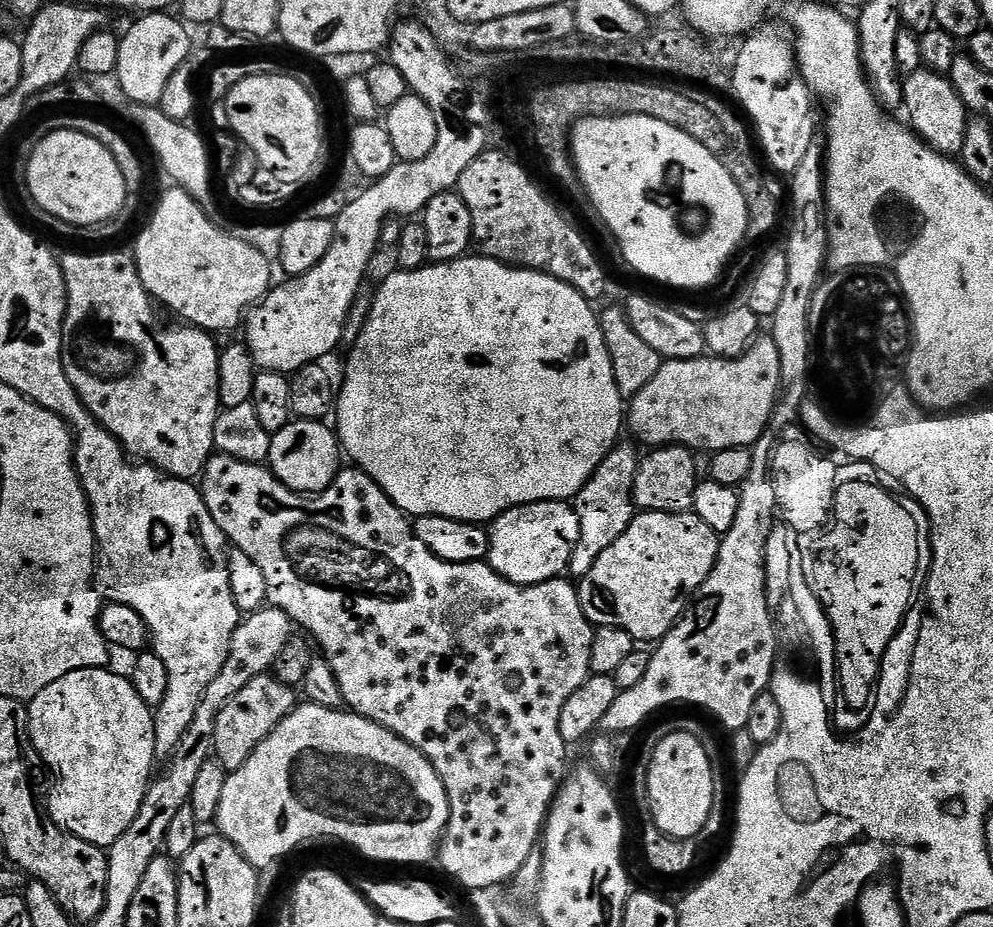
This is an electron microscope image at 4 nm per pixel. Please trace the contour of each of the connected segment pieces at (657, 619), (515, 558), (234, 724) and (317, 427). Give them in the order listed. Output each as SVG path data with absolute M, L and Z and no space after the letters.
M689 510L686 512L646 512L641 511L633 516L630 526L618 538L618 542L606 546L602 554L598 554L598 562L590 566L590 570L578 584L580 605L586 618L593 626L605 628L614 626L626 630L633 640L643 642L652 640L659 642L669 630L680 621L684 609L688 607L690 598L706 582L706 578L714 570L721 537L702 518Z
M543 500L503 512L491 521L487 534L486 563L499 576L521 586L541 584L568 572L568 563L580 537L580 519L571 503Z
M265 674L246 682L218 714L212 734L214 759L223 766L225 772L237 772L254 754L254 750L288 715L296 708L298 692L291 684L284 684L275 675Z
M293 419L285 424L282 430L272 433L272 445L267 463L273 476L280 479L290 490L315 494L325 492L334 481L337 472L341 471L340 456L342 445L337 433L327 423L319 420Z

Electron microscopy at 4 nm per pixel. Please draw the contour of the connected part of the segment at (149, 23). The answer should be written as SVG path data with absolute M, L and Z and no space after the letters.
M167 11L141 15L133 19L136 21L129 26L128 33L120 36L114 80L120 83L119 91L128 100L133 100L133 105L159 105L162 90L166 90L166 82L170 82L170 74L174 74L174 70L178 70L194 50L194 43L188 37L189 29L173 16Z

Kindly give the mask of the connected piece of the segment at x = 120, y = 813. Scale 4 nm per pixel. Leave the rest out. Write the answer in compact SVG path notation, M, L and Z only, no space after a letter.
M108 666L83 668L62 674L58 682L50 682L46 690L33 696L26 704L32 744L41 761L49 764L57 776L56 789L52 797L46 800L48 815L62 831L105 850L118 842L118 838L126 834L126 826L134 822L154 776L152 763L158 760L153 709L138 698L138 690L134 690L127 675L119 676L110 669Z

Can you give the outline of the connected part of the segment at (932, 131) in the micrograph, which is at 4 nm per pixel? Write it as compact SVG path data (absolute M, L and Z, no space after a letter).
M921 66L917 72L907 73L902 80L902 105L908 111L907 123L913 132L928 143L929 148L943 156L959 157L962 142L966 142L966 126L970 113L958 90L945 73L932 72Z

